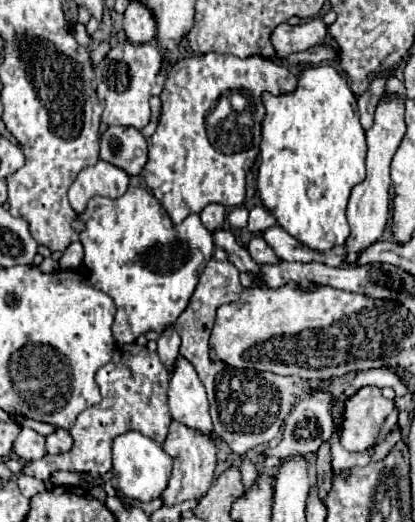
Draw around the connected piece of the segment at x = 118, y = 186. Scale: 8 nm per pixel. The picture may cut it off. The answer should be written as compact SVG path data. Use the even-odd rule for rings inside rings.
M99 160L95 166L83 170L77 176L77 180L71 184L69 202L71 208L77 214L81 214L93 196L105 196L115 200L123 196L129 186L131 186L131 176L125 170L105 160Z

